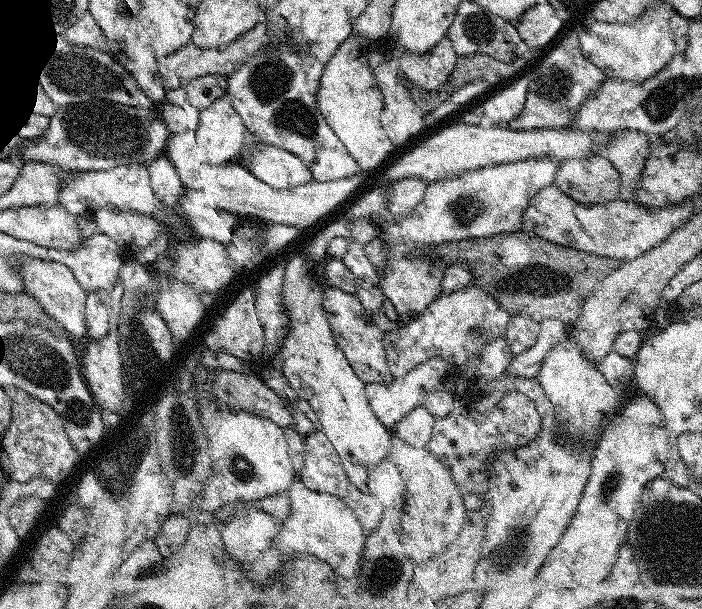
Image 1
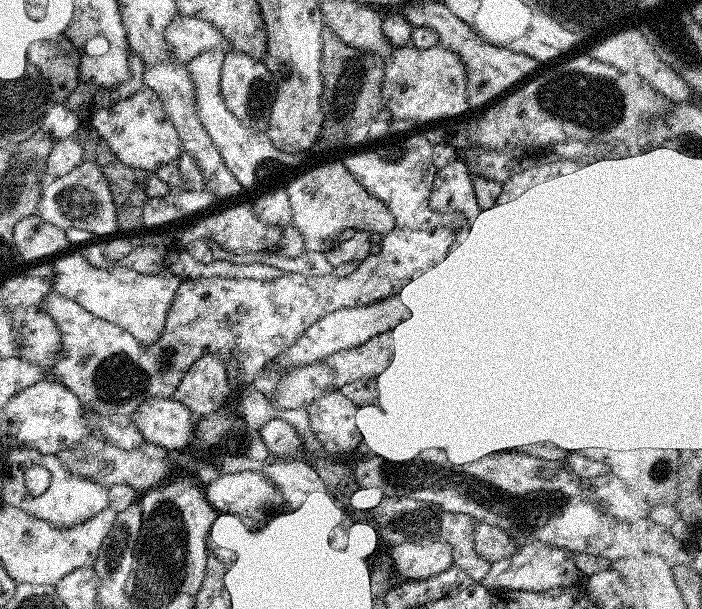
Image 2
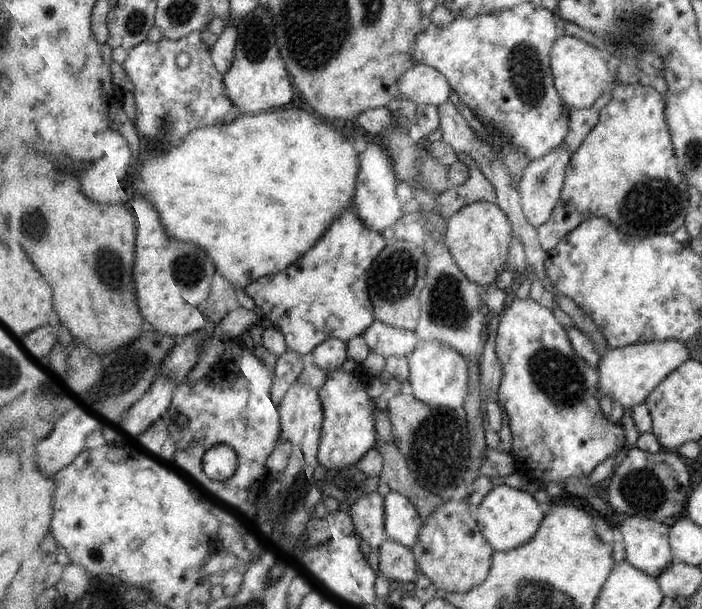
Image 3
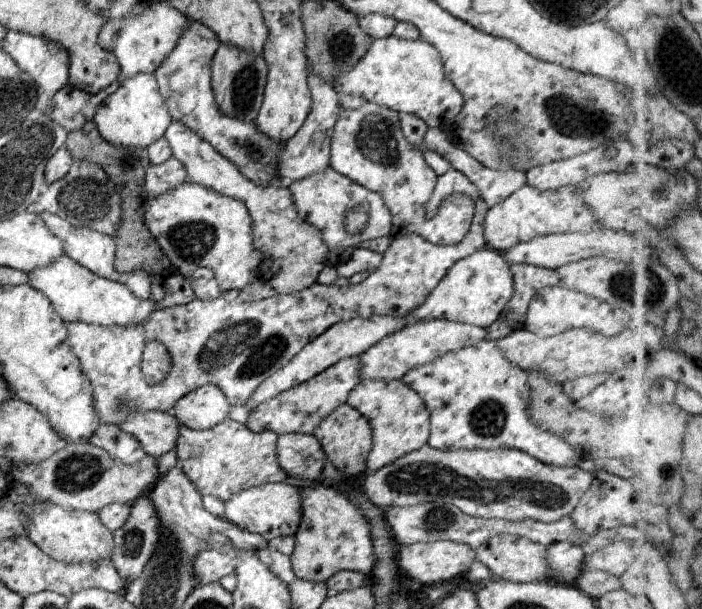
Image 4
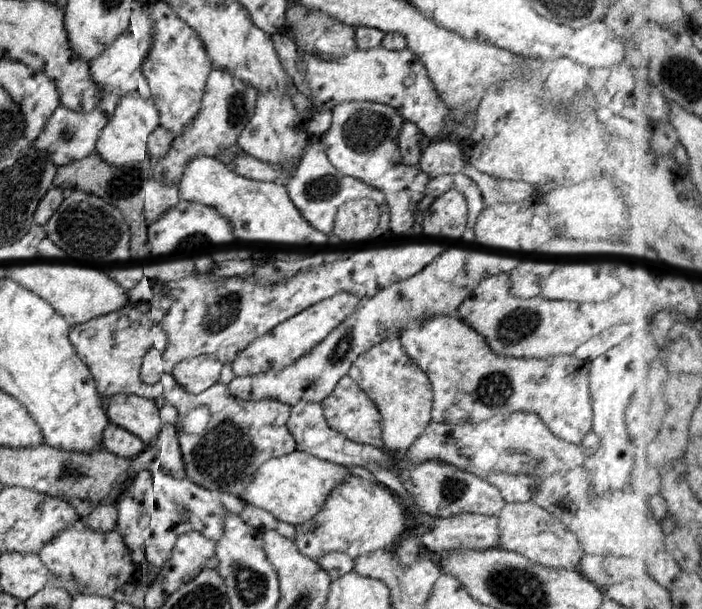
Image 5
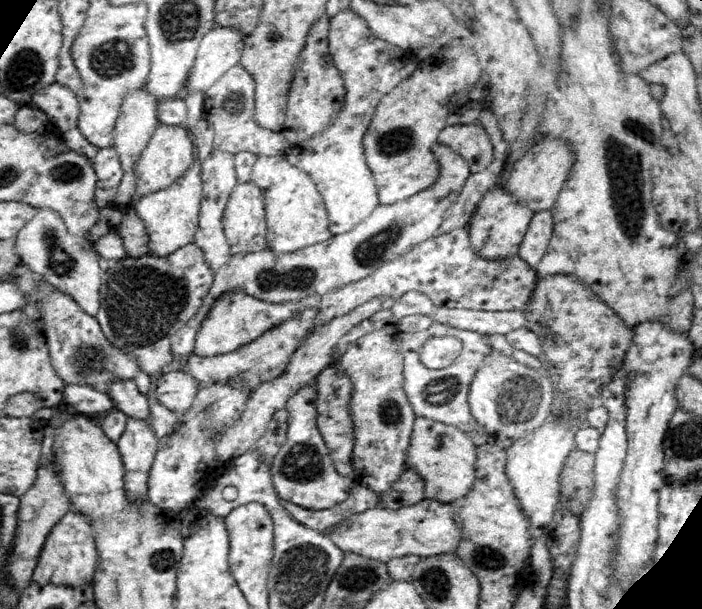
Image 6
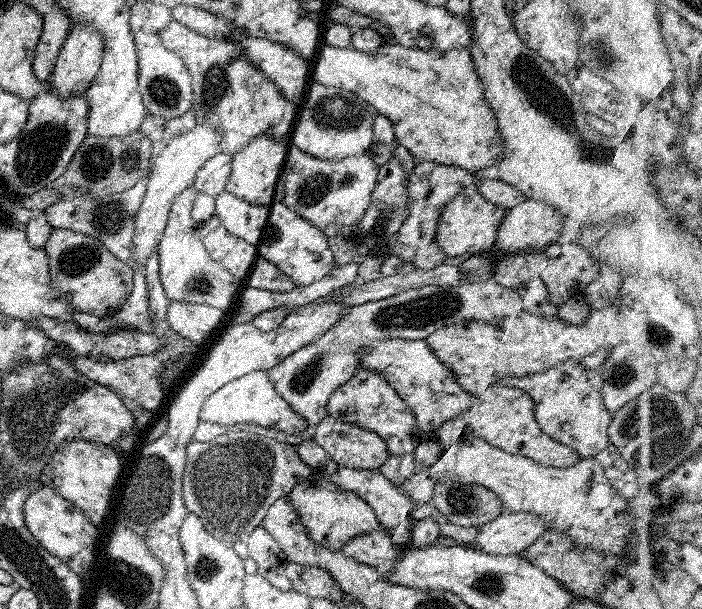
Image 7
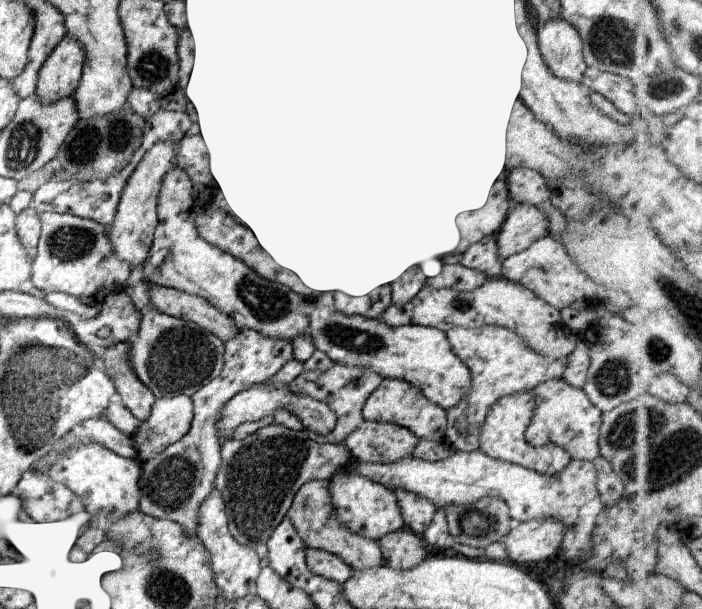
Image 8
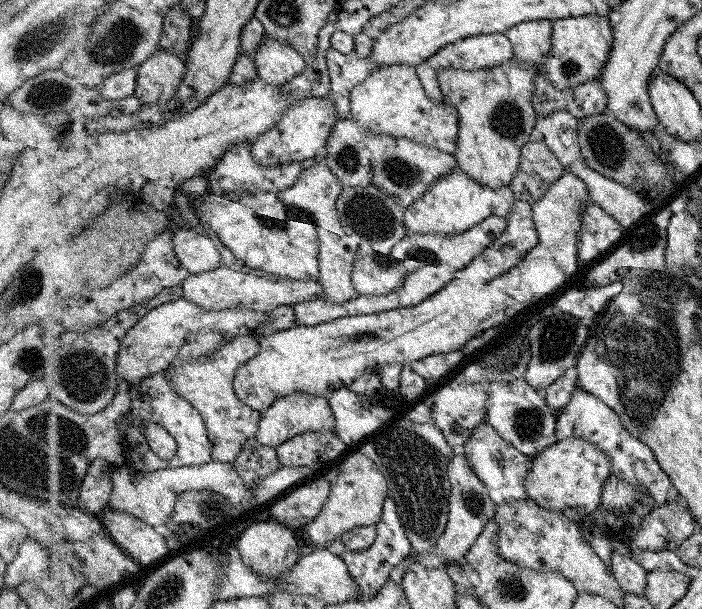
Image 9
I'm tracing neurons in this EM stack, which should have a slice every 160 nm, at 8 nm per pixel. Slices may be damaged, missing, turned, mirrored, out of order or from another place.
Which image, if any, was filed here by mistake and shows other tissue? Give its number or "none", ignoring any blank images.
3

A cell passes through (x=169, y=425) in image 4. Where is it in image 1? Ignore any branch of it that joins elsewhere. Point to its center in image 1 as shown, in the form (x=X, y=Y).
(x=219, y=132)

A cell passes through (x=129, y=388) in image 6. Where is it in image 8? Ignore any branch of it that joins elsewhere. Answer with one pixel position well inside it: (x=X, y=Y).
(x=132, y=394)

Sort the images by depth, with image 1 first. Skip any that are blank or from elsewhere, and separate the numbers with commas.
1, 2, 4, 5, 6, 7, 8, 9

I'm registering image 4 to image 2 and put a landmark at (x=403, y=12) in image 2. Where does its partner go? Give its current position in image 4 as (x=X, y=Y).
(x=398, y=1)

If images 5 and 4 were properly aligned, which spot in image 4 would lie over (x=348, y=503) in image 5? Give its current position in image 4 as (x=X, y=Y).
(x=348, y=526)

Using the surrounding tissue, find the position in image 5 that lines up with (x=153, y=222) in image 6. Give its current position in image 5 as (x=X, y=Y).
(x=315, y=491)

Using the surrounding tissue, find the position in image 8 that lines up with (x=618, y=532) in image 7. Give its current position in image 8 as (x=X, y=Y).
(x=616, y=546)

